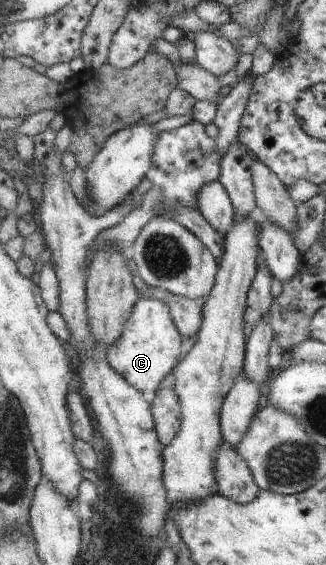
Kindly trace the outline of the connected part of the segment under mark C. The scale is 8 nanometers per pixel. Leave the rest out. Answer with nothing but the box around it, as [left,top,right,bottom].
[107,298,185,395]

